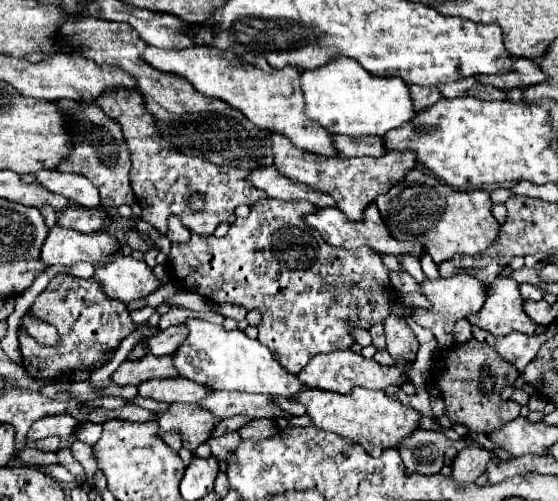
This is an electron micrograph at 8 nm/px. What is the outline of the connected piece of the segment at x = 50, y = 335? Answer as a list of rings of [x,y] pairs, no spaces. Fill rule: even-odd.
[[[28,313],[22,317],[22,327],[26,327],[28,333],[32,337],[36,337],[36,341],[40,341],[42,345],[56,345],[56,341],[58,341],[58,333],[56,333],[56,329],[52,325],[36,321]]]

